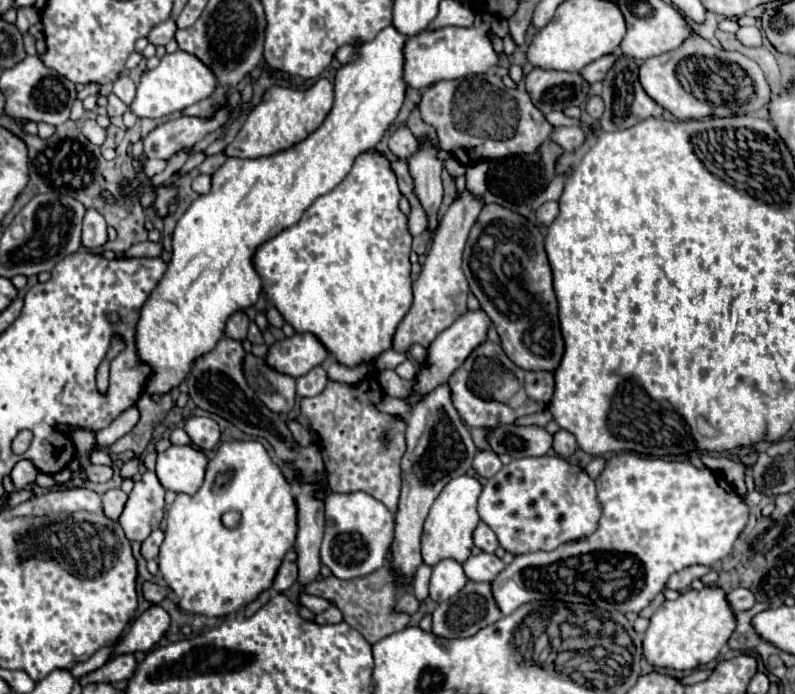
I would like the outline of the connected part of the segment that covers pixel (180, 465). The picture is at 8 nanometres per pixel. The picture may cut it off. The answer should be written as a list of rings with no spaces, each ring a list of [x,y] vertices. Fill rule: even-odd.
[[[173,445],[157,457],[157,477],[161,485],[175,493],[195,495],[205,479],[209,459],[191,445]]]

